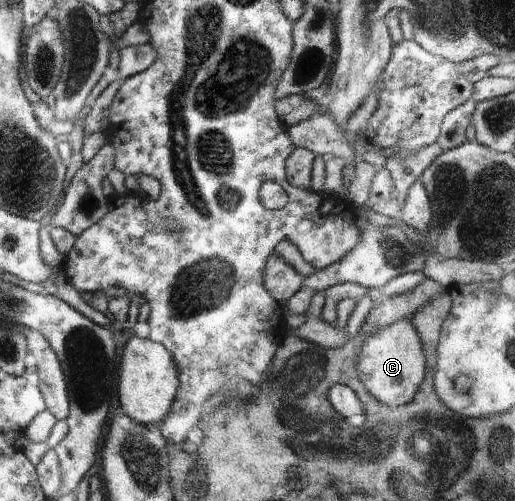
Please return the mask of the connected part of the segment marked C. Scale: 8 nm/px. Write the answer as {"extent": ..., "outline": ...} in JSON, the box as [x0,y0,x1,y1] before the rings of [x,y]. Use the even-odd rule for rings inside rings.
{"extent":[356,316,427,407],"outline":[[[411,316],[396,320],[368,336],[356,362],[356,371],[363,386],[388,407],[398,407],[414,399],[427,367],[422,342]]]}

